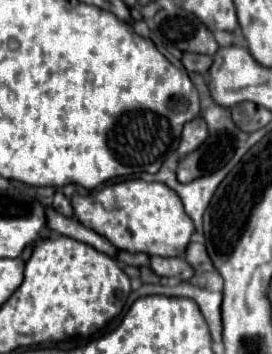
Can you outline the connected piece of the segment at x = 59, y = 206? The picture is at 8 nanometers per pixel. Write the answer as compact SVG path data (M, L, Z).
M60 191L54 195L54 203L52 203L52 207L54 207L60 215L64 215L64 217L74 217L74 211L72 211L70 199L66 199Z

